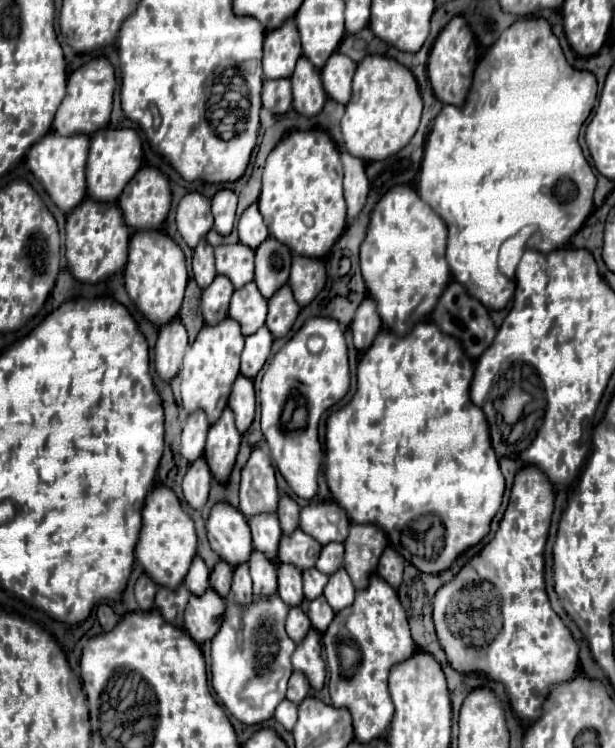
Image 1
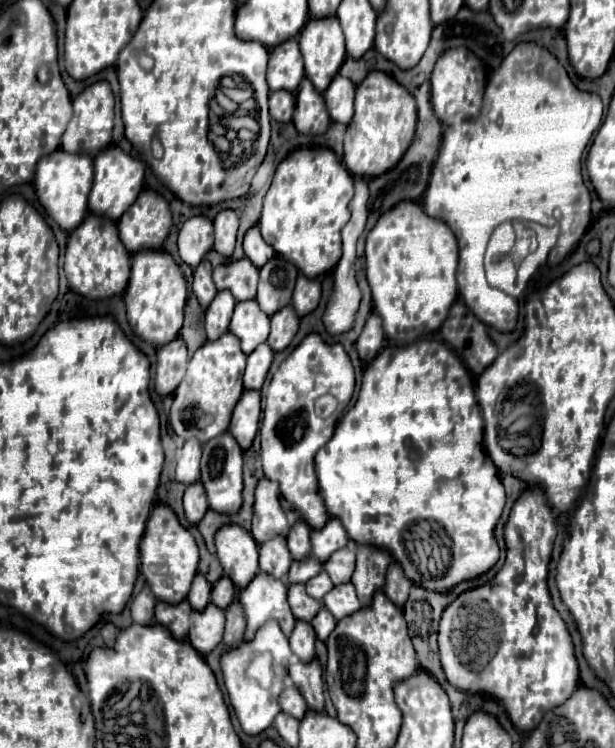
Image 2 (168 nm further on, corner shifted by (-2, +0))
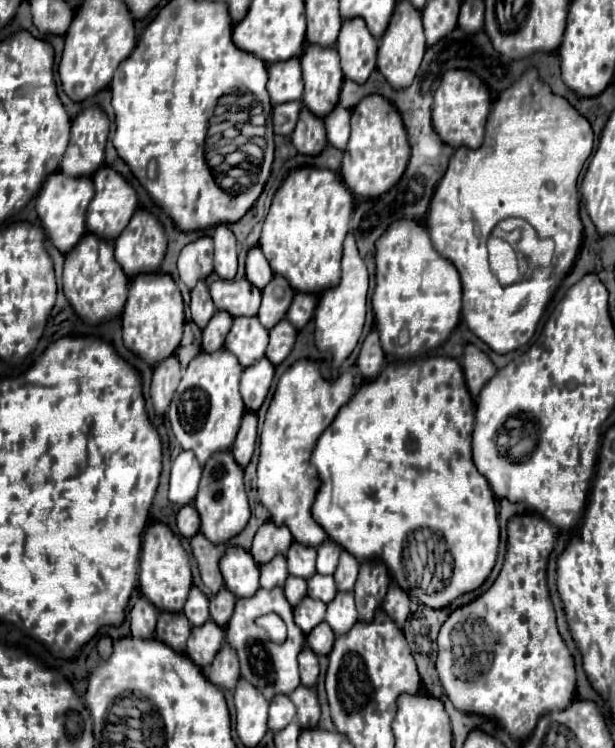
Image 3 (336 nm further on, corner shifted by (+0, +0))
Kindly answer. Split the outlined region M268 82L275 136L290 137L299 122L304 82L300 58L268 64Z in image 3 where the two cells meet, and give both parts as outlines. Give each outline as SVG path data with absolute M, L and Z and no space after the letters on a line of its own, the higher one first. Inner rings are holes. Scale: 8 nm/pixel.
M295 56L267 66L269 81L266 90L269 92L271 106L302 100L304 82L300 58Z
M302 100L290 101L288 104L271 106L275 136L290 137L299 122Z

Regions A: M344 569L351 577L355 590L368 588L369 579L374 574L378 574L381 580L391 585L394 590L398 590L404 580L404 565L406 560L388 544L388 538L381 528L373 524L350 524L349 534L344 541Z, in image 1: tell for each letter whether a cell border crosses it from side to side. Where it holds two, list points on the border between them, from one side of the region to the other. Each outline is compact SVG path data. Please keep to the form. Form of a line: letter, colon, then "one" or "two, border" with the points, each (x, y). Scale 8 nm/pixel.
A: two, border (388, 544), (379, 557), (376, 573)

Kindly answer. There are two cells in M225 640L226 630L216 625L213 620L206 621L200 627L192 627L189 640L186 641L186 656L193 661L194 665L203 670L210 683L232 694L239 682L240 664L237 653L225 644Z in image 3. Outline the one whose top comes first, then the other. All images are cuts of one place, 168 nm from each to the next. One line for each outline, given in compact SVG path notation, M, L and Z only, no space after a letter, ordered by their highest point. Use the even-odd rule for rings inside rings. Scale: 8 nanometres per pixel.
M213 620L206 621L200 627L192 627L189 640L186 641L186 656L204 671L213 664L225 640L226 630Z
M224 643L222 649L214 657L213 664L206 667L203 672L210 683L222 688L223 691L228 690L232 694L240 678L237 653Z

